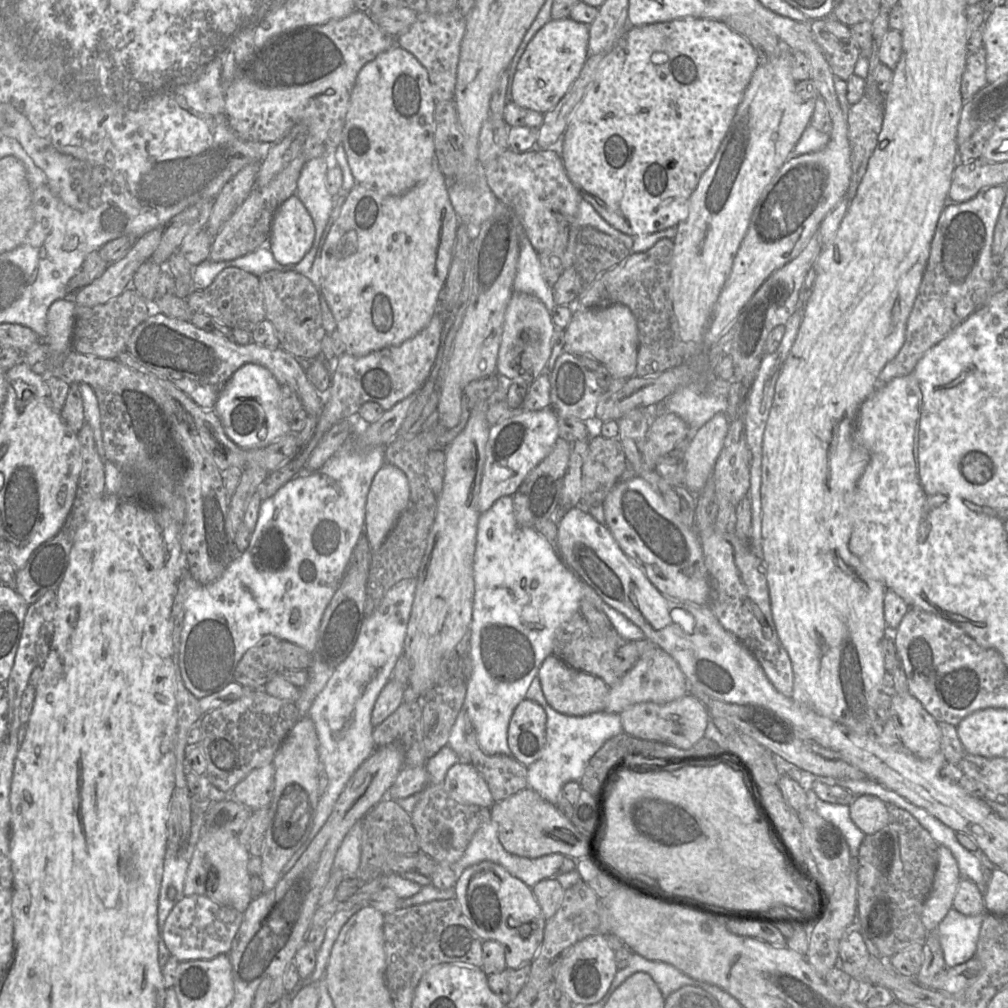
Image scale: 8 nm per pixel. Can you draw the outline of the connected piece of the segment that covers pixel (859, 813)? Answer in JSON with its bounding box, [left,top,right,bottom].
[848,795,888,835]

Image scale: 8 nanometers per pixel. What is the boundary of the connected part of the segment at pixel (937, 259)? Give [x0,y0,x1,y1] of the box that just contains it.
[879,185,1005,384]

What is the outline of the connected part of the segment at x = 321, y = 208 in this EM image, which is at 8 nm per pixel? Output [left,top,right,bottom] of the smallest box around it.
[285,156,334,277]

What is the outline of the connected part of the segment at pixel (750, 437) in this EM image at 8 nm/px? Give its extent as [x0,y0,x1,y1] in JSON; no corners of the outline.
[743,267,815,557]

